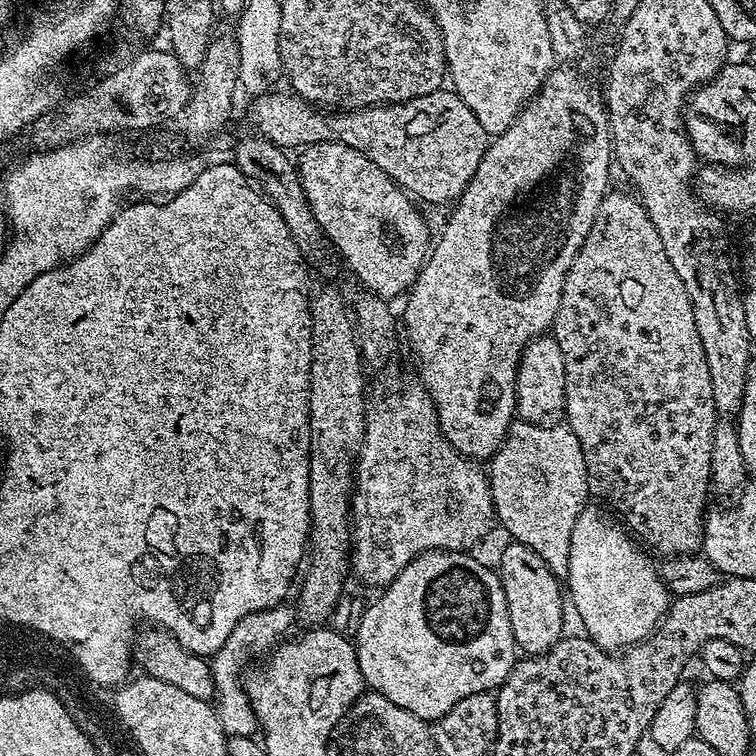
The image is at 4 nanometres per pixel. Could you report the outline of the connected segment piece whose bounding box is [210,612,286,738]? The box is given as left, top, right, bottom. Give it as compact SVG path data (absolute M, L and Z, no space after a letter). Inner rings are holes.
M258 612L242 618L238 626L230 630L230 638L226 638L226 642L217 650L216 655L211 657L213 682L216 687L214 707L224 728L224 735L229 738L257 735L256 715L252 709L252 701L248 699L246 684L240 681L240 675L251 660L256 660L259 656L267 657L277 642L285 639L286 634L283 634L280 627L270 625L269 618L269 615Z

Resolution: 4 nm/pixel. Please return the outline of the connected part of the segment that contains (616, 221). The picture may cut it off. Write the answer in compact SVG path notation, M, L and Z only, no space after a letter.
M609 190L602 198L602 206L598 206L594 226L590 226L586 242L582 242L562 286L562 302L558 302L558 314L550 329L550 334L562 349L562 359L566 366L566 398L562 416L568 428L574 430L578 446L582 446L582 458L586 458L588 471L589 493L595 499L597 496L598 499L605 500L600 502L607 505L623 521L627 531L643 541L653 553L661 552L661 557L664 558L690 556L699 553L704 542L704 503L708 500L712 482L710 450L712 435L718 423L718 413L710 390L710 366L706 366L702 338L698 338L698 325L694 322L694 306L690 306L690 294L686 294L682 278L678 278L674 266L670 266L670 258L666 258L666 246L662 246L662 238L658 238L654 222L650 222L639 199L631 191L628 192Z

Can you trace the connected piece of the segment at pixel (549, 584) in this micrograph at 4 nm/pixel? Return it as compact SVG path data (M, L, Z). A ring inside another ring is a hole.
M508 542L508 545L505 546L504 553L500 556L498 571L502 582L502 594L506 594L510 630L514 634L517 649L528 656L541 656L546 650L553 648L566 632L564 629L566 596L562 591L561 577L555 576L550 570L550 566L546 566L546 562L542 562L542 558L538 558L538 554L534 554L534 550L530 550L530 546L522 546L515 542Z

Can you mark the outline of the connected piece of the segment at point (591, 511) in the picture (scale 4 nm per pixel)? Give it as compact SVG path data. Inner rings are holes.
M586 506L582 514L578 514L578 522L574 522L574 534L570 534L570 566L566 577L566 592L570 597L571 607L572 604L576 607L576 612L584 623L583 631L588 639L607 652L616 652L646 639L657 628L660 619L668 613L670 593L660 576L659 567L655 563L652 565L653 557L629 535L625 525L614 518L611 511L603 507L592 507Z

